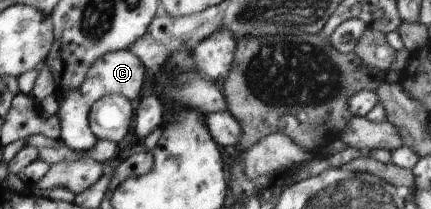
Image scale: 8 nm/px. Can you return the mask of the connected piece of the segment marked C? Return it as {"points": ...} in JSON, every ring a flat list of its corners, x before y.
{"points":[[130,49,111,52,103,56,93,65,87,74,87,80,77,90,69,90,65,97,60,97,59,120,62,122,62,138,64,144,72,151,87,153,97,144,98,138,91,130,89,116,92,108,109,94,121,94,129,100,135,100,145,82,145,64]]}

